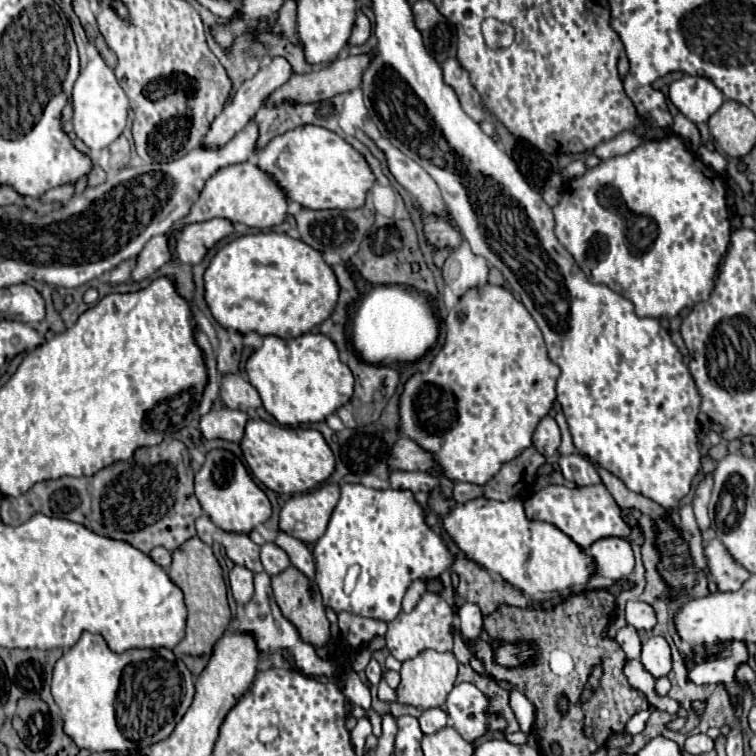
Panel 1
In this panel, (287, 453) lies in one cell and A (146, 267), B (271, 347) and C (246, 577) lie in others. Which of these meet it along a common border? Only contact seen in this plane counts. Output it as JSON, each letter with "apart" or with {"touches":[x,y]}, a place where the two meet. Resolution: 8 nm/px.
{"A":"apart","B":{"touches":[288,425]},"C":"apart"}

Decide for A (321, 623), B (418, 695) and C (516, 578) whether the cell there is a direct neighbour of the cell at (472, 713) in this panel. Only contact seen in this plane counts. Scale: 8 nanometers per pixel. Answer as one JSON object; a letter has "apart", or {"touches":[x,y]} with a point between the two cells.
{"A":"apart","B":{"touches":[448,694]},"C":"apart"}

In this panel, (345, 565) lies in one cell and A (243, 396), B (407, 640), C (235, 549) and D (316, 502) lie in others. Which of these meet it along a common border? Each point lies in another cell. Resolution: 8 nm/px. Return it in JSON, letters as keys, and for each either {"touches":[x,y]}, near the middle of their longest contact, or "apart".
{"A":"apart","B":{"touches":[394,617]},"C":"apart","D":{"touches":[330,515]}}

